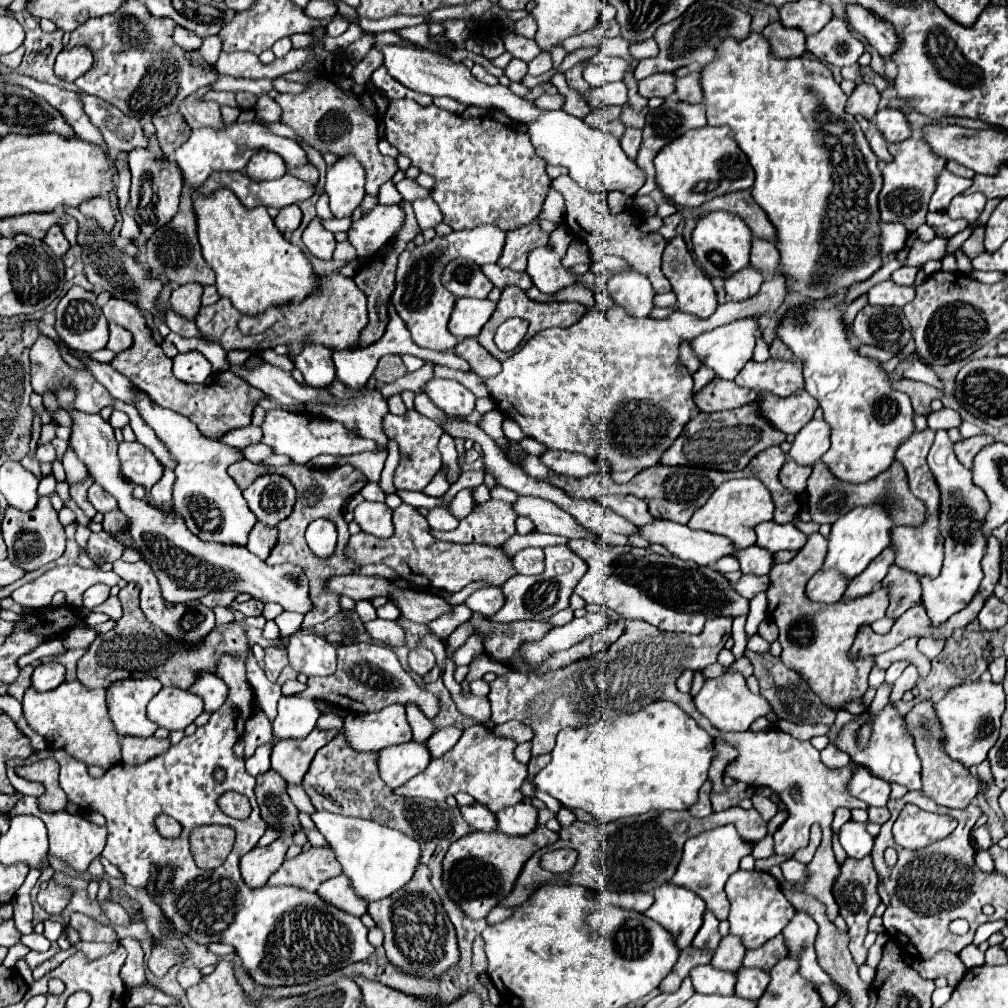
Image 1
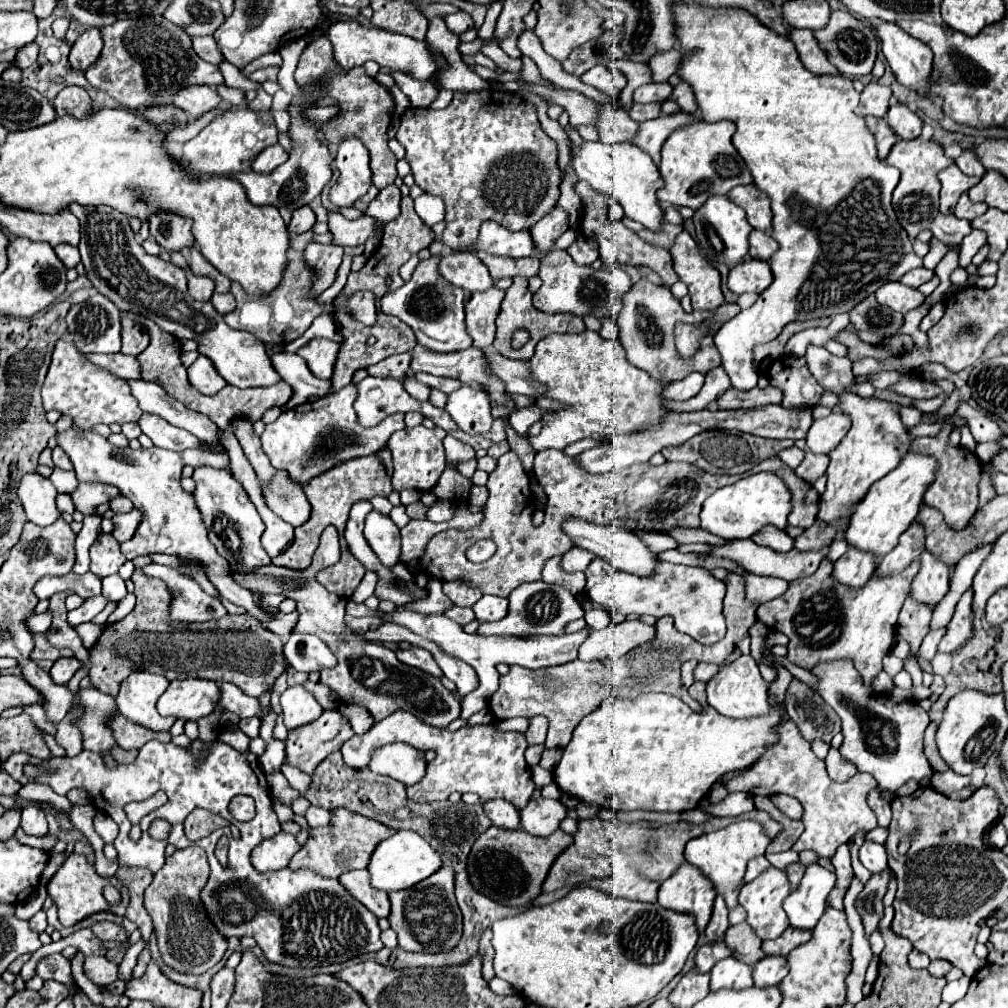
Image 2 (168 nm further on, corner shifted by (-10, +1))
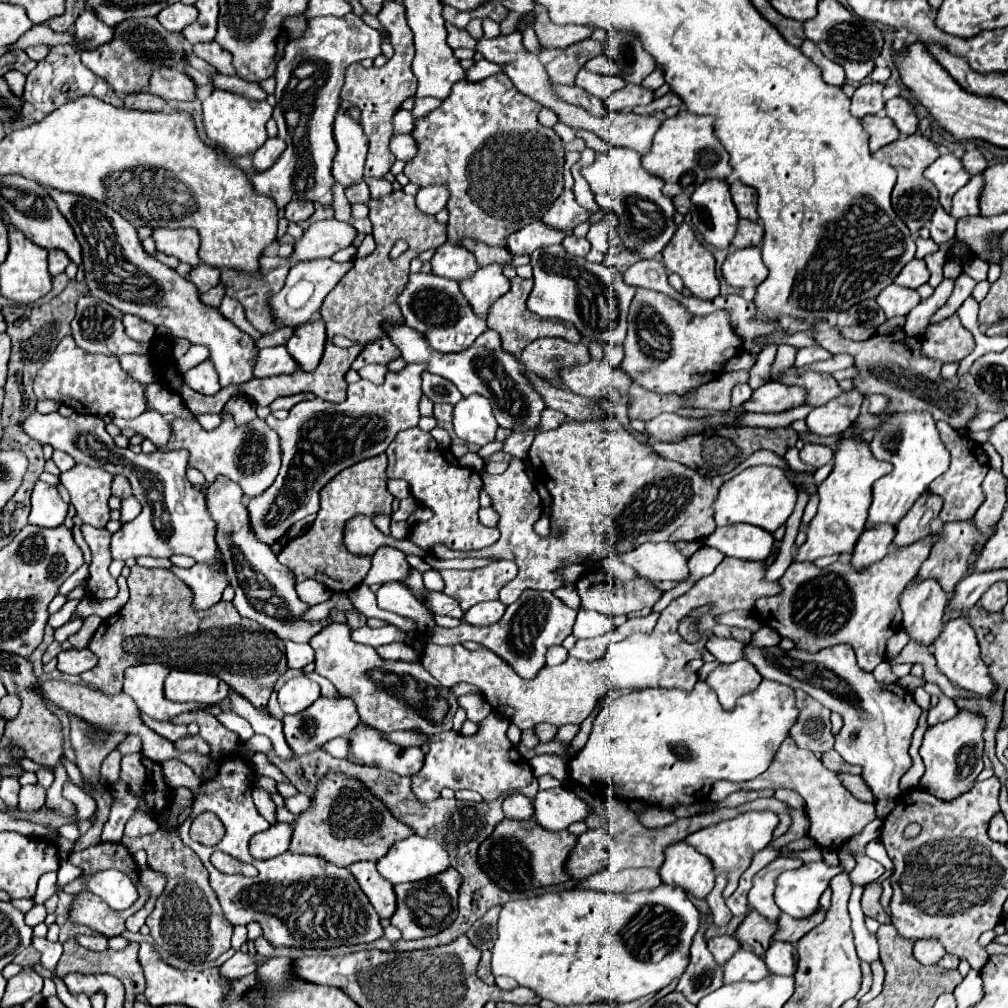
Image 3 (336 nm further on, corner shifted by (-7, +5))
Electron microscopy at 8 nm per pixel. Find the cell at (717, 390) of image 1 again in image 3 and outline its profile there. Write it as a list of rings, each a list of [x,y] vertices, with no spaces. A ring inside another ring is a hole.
[[[768,381],[744,403],[746,411],[756,413],[782,413],[806,403],[806,391],[796,385],[784,385],[780,381]]]

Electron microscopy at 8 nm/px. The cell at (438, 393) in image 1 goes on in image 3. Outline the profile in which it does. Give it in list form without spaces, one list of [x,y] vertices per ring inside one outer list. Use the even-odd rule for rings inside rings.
[[[470,395],[454,405],[454,431],[464,443],[486,445],[496,439],[498,423],[490,401],[482,395]]]

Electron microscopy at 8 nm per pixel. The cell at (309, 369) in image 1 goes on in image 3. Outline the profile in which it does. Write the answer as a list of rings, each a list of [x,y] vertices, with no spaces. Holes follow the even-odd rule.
[[[312,319],[294,329],[286,347],[304,371],[314,371],[322,359],[326,345],[326,327],[322,319]]]

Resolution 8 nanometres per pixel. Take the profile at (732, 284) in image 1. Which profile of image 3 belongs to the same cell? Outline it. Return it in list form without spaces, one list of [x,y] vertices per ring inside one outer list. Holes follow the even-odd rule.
[[[748,247],[736,249],[726,257],[722,263],[722,275],[732,287],[758,287],[766,279],[768,269],[762,263],[760,249]]]

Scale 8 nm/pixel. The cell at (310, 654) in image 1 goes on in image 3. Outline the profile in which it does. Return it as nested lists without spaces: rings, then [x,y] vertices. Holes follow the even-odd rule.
[[[286,641],[286,657],[290,669],[304,669],[314,661],[314,649],[308,643],[292,643]]]

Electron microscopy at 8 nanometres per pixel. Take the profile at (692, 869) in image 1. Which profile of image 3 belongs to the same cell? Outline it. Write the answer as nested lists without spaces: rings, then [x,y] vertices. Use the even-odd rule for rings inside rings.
[[[748,811],[748,813],[736,815],[734,819],[720,821],[716,825],[712,825],[712,827],[704,827],[704,829],[688,835],[686,843],[692,845],[702,855],[706,855],[712,861],[716,873],[730,873],[732,871],[732,875],[728,875],[726,889],[734,889],[736,891],[738,879],[742,875],[740,871],[748,869],[752,855],[756,851],[764,849],[772,841],[772,833],[774,833],[776,825],[778,825],[778,815],[776,813],[770,813],[770,811]]]

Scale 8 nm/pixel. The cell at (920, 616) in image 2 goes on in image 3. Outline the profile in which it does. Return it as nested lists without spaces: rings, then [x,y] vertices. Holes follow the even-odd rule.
[[[910,639],[910,643],[896,655],[896,659],[890,659],[890,665],[898,665],[898,663],[920,663],[924,667],[924,679],[932,681],[940,687],[940,691],[948,697],[948,699],[958,699],[958,697],[966,697],[964,691],[956,689],[938,669],[936,669],[936,659],[930,653],[928,647],[918,645]]]

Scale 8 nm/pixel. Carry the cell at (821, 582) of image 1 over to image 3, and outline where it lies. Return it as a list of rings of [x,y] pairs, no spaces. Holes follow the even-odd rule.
[[[872,527],[872,531],[864,531],[856,543],[852,553],[852,565],[856,569],[864,569],[876,561],[880,561],[896,535],[896,527]]]

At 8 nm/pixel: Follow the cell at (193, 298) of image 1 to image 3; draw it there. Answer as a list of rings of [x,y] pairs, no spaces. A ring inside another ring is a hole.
[[[200,263],[192,269],[190,281],[198,287],[200,293],[206,293],[208,289],[212,289],[220,283],[220,273],[222,271],[216,271],[216,267],[208,267],[206,263]]]

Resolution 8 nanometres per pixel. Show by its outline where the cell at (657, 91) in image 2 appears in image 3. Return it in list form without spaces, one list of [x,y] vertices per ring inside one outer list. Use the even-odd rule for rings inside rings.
[[[628,83],[624,89],[616,91],[612,97],[608,97],[604,101],[606,109],[610,113],[620,113],[624,107],[636,107],[636,105],[648,105],[654,99],[654,93],[640,87],[640,85],[632,85]]]

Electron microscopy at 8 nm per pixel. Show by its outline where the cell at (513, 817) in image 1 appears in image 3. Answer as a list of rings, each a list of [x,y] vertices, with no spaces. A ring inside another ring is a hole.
[[[566,787],[538,791],[534,799],[534,809],[536,823],[546,827],[548,831],[568,829],[568,825],[584,821],[592,815],[592,807]]]

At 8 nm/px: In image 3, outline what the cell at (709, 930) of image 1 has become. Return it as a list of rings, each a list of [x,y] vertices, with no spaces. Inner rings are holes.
[[[718,873],[714,889],[712,889],[712,891],[708,893],[708,897],[706,897],[706,901],[708,901],[708,905],[710,905],[710,911],[712,911],[712,919],[714,919],[714,923],[716,923],[718,927],[726,925],[726,923],[730,921],[730,917],[732,917],[730,909],[728,909],[726,903],[724,903],[724,897],[722,897],[722,889],[724,889],[724,887],[726,887],[726,875],[724,875],[724,873]]]

